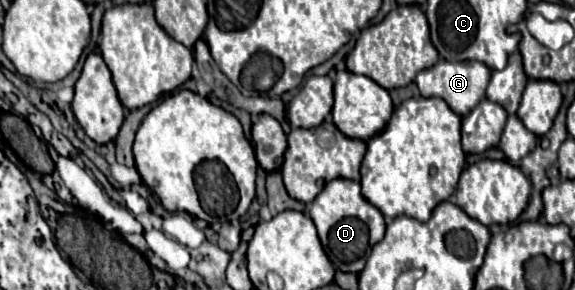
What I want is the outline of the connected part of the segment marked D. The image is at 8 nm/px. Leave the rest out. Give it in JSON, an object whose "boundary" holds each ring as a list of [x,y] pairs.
{"boundary":[[[342,177],[332,179],[324,185],[324,189],[312,201],[308,215],[312,217],[322,247],[332,259],[334,267],[346,273],[360,273],[364,269],[370,249],[384,237],[386,229],[384,215],[368,199],[364,199],[364,195],[360,193],[360,183]]]}

